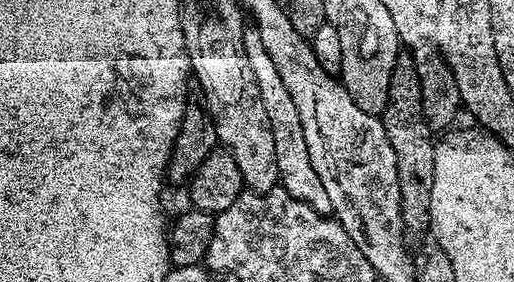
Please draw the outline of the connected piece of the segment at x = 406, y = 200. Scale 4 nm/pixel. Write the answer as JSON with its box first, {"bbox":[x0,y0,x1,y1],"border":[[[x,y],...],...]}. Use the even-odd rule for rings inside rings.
{"bbox":[381,51,436,234],"border":[[[400,51],[395,59],[393,74],[389,78],[387,104],[383,108],[381,119],[389,138],[389,146],[393,146],[393,155],[397,157],[397,186],[401,186],[401,218],[404,229],[411,234],[426,233],[431,223],[436,141],[421,110],[421,78],[417,78],[415,57],[410,51]]]}

